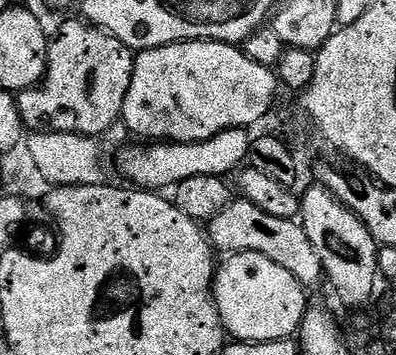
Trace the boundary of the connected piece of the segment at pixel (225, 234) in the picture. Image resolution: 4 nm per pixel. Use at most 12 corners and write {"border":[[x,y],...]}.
{"border":[[233,200],[211,219],[220,251],[254,252],[304,287],[324,281],[302,225]]}

